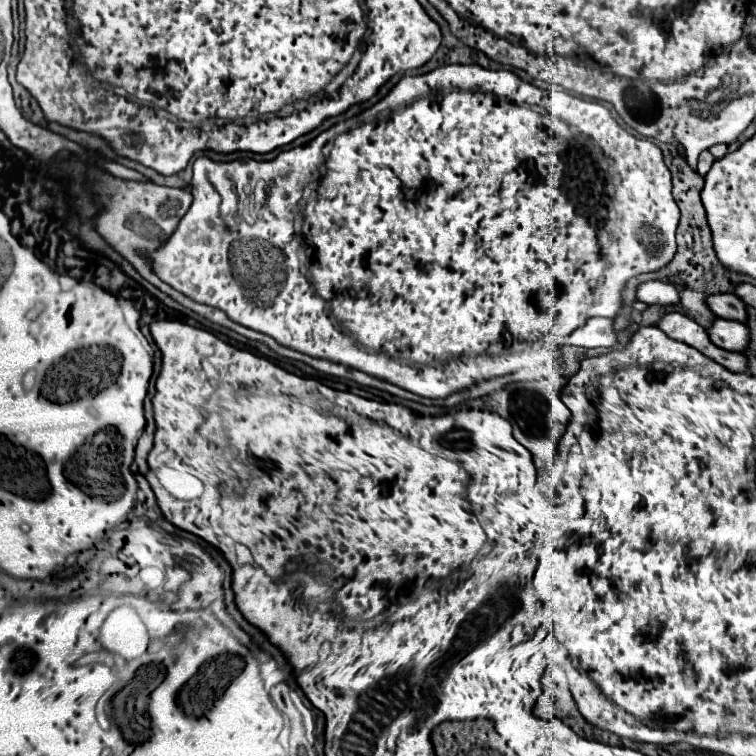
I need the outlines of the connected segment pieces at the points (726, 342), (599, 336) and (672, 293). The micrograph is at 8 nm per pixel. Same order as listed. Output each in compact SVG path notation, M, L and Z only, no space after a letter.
M722 318L714 320L714 326L708 330L708 334L716 346L734 352L746 350L746 338L750 338L750 330L746 330L746 324Z
M590 318L580 330L566 338L566 344L582 348L612 348L618 344L612 318Z
M646 282L638 288L638 300L644 304L658 304L658 306L678 306L680 294L668 282Z

